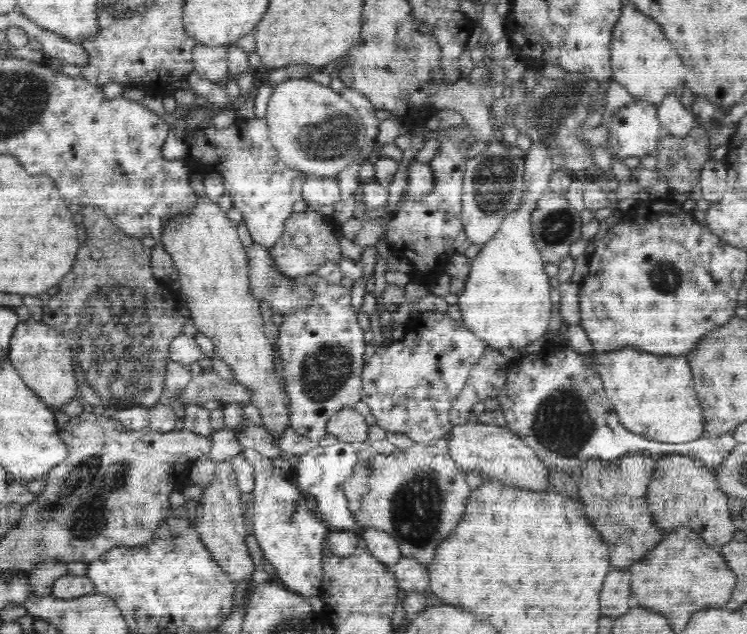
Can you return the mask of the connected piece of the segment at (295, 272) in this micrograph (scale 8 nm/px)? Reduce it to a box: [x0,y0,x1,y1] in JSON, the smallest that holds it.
[268,211,342,277]

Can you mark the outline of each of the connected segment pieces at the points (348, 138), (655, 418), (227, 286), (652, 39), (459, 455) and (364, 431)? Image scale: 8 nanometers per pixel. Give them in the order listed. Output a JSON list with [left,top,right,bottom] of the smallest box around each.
[[267,78,370,178],[594,347,705,444],[158,196,290,446],[610,6,687,107],[447,420,550,490],[326,407,369,442]]

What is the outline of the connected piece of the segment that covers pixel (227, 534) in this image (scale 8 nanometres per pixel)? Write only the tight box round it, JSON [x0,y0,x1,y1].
[195,459,255,584]

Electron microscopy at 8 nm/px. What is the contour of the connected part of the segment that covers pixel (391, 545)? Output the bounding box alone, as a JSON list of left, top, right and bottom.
[359,527,403,565]

